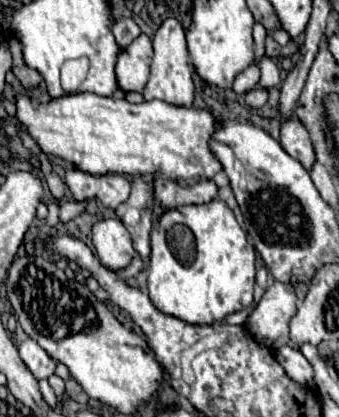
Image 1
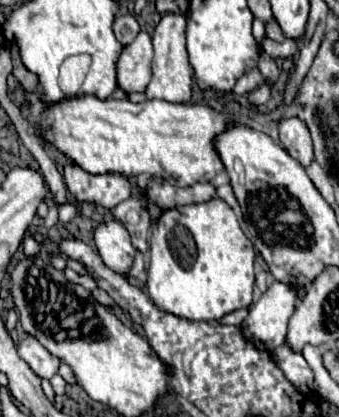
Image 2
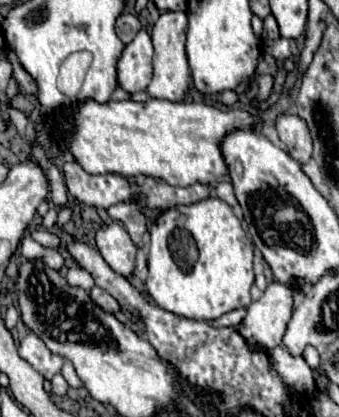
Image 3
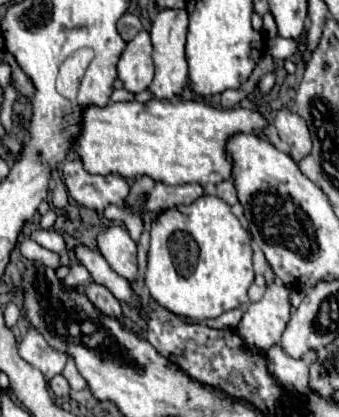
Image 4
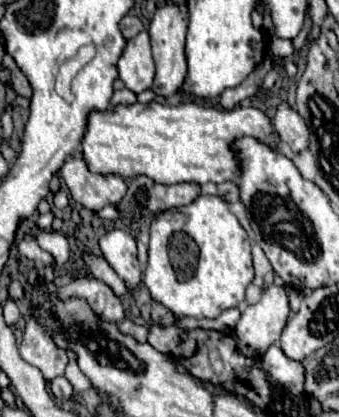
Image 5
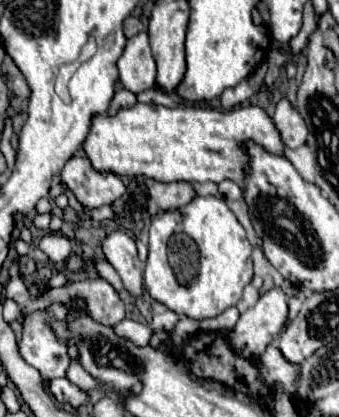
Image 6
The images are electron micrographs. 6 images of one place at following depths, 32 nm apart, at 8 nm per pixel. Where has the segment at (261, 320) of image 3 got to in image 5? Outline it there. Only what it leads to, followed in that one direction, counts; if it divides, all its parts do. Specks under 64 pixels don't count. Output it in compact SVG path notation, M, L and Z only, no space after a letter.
M272 284L264 290L260 302L244 310L234 328L240 352L246 356L262 356L276 340L280 340L288 316L290 304L286 288Z

